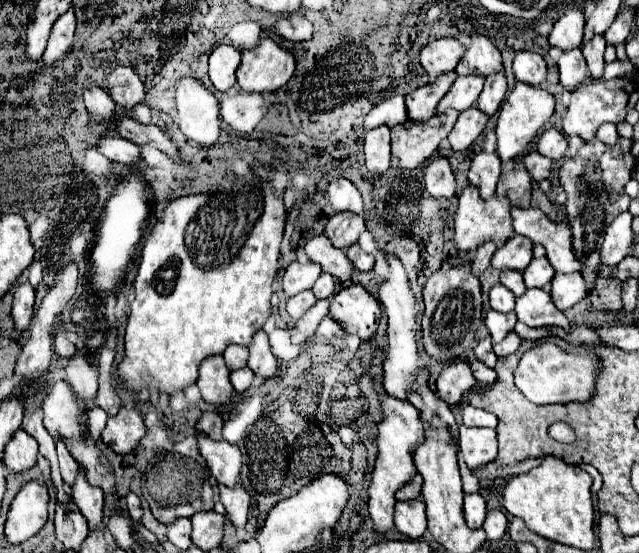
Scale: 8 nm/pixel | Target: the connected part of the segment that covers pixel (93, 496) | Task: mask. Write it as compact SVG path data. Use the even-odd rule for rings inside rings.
M78 472L78 478L72 486L72 500L78 506L80 514L88 520L90 532L100 526L100 520L104 520L104 494L100 488L94 488L86 482L84 472Z

